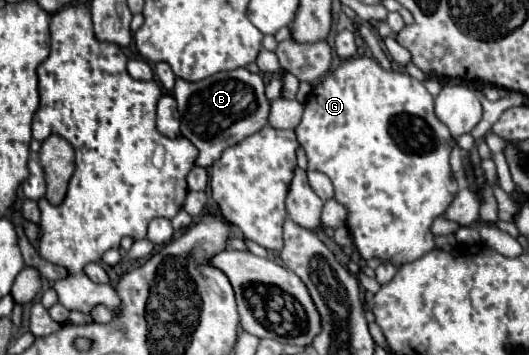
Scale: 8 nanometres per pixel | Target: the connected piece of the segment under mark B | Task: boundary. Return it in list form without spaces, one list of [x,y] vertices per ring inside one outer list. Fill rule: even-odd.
[[[247,69],[215,73],[197,83],[177,79],[173,97],[181,115],[181,135],[197,147],[199,155],[195,165],[205,169],[209,169],[227,147],[237,145],[267,125],[269,99],[263,93],[263,79]]]

